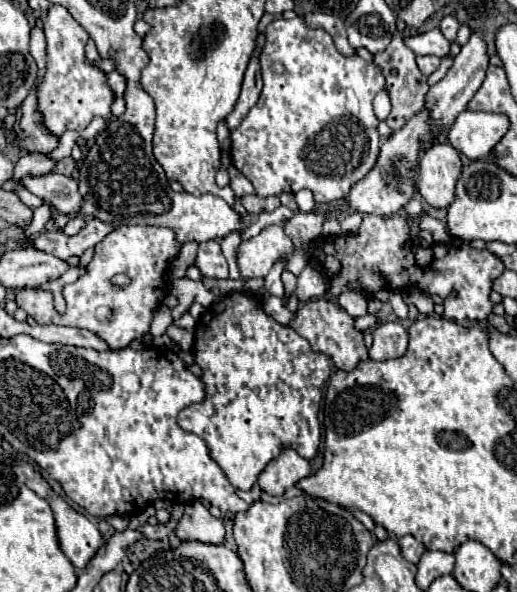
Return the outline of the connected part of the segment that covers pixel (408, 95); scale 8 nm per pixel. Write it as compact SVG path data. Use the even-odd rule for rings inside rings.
M394 36L390 46L384 52L374 54L372 62L382 70L384 78L386 78L386 90L388 90L390 104L392 104L392 112L386 118L386 124L396 132L410 120L412 114L416 114L424 108L424 100L426 100L426 92L428 92L428 80L416 66L416 54L404 44L404 40L400 36Z

